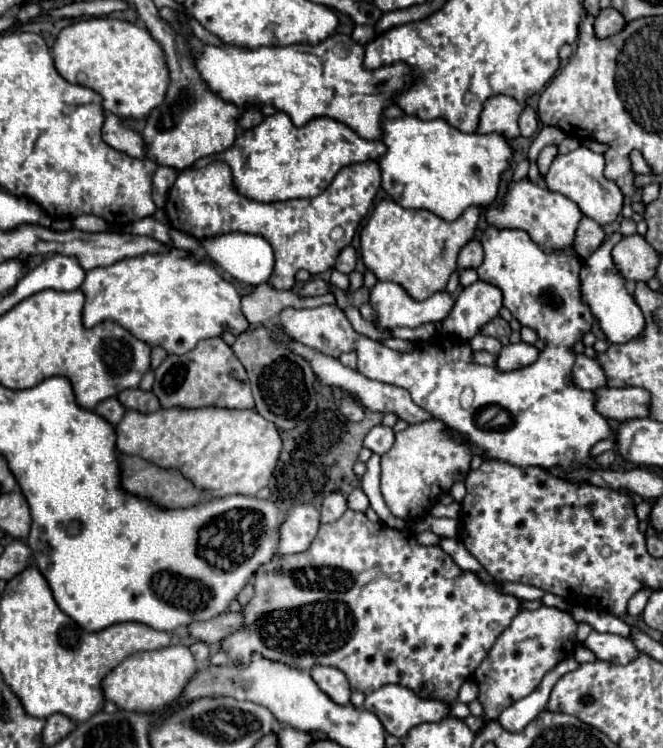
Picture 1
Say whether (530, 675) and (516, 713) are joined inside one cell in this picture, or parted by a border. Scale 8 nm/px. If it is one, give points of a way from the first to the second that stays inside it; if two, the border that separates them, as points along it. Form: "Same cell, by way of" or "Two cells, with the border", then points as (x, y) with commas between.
Two cells, with the border (499, 719), (501, 712), (507, 706), (531, 694), (541, 683), (545, 674), (550, 672), (558, 663), (561, 663), (561, 660), (573, 657)

